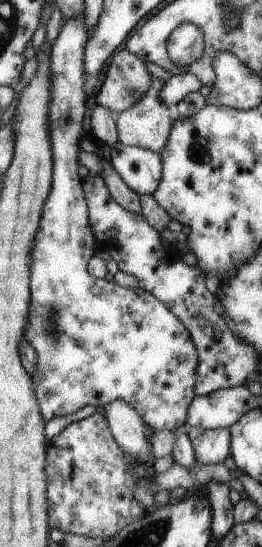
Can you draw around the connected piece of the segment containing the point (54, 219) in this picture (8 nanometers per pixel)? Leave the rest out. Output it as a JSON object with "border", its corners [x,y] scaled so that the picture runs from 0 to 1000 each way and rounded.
{"border":[[[286,29],[248,37],[225,53],[218,69],[202,77],[191,91],[187,113],[195,113],[195,165],[187,165],[187,185],[179,190],[179,223],[187,223],[187,252],[195,254],[195,282],[202,296],[195,300],[195,340],[187,355],[164,371],[164,380],[149,395],[149,413],[134,420],[126,442],[118,446],[118,461],[111,461],[111,530],[115,545],[103,567],[103,581],[95,581],[95,596],[88,596],[88,616],[111,627],[111,633],[134,640],[134,680],[111,687],[118,693],[118,706],[126,706],[126,724],[134,735],[149,742],[149,757],[164,764],[168,775],[202,764],[233,764],[290,753],[302,746],[340,739],[359,742],[370,750],[385,750],[424,731],[469,731],[477,739],[500,742],[508,750],[531,759],[531,764],[569,782],[584,786],[641,786],[656,788],[683,782],[691,775],[706,773],[714,764],[714,744],[729,739],[729,731],[744,728],[744,671],[752,669],[752,647],[729,625],[729,618],[702,592],[676,585],[653,569],[622,559],[580,537],[538,530],[531,525],[489,527],[462,525],[439,516],[401,516],[393,510],[355,508],[332,497],[332,477],[374,461],[366,441],[359,439],[355,422],[347,420],[336,402],[336,384],[324,373],[321,355],[313,349],[313,329],[294,320],[294,276],[298,256],[317,249],[313,219],[317,205],[324,201],[324,185],[332,176],[317,168],[317,86],[332,73],[332,55],[317,44],[313,29]]]}

